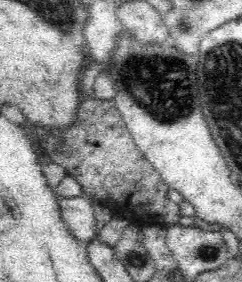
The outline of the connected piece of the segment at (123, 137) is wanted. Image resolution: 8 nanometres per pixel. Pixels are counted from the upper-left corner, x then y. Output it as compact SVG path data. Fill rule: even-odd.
M95 97L84 99L78 106L76 123L66 128L66 131L60 135L62 151L60 153L52 151L50 153L51 162L66 168L67 175L75 178L81 185L83 196L87 196L89 201L99 202L110 210L111 217L125 218L129 221L129 225L135 224L139 229L145 223L153 223L167 228L169 225L179 222L181 217L179 205L167 198L170 187L163 182L159 172L135 144L114 99L97 100Z

